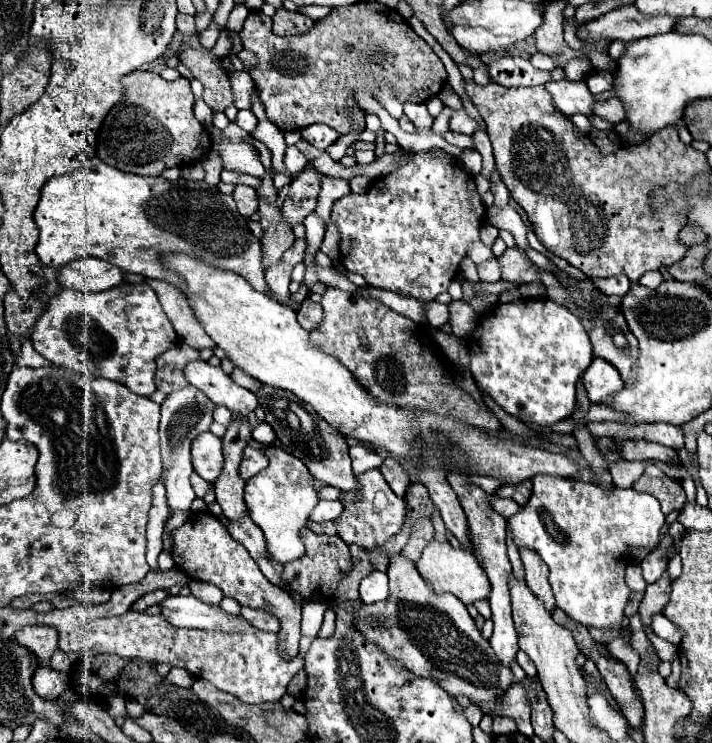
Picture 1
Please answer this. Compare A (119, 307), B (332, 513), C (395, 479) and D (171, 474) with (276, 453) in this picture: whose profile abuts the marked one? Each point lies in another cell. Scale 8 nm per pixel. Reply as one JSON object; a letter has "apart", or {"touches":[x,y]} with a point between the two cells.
{"A":"apart","B":{"touches":[312,509]},"C":"apart","D":"apart"}

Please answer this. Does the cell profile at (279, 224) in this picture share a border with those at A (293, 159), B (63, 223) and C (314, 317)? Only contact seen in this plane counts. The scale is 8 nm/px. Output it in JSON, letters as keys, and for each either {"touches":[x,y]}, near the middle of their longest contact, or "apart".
{"A":"apart","B":{"touches":[262,254]},"C":"apart"}

